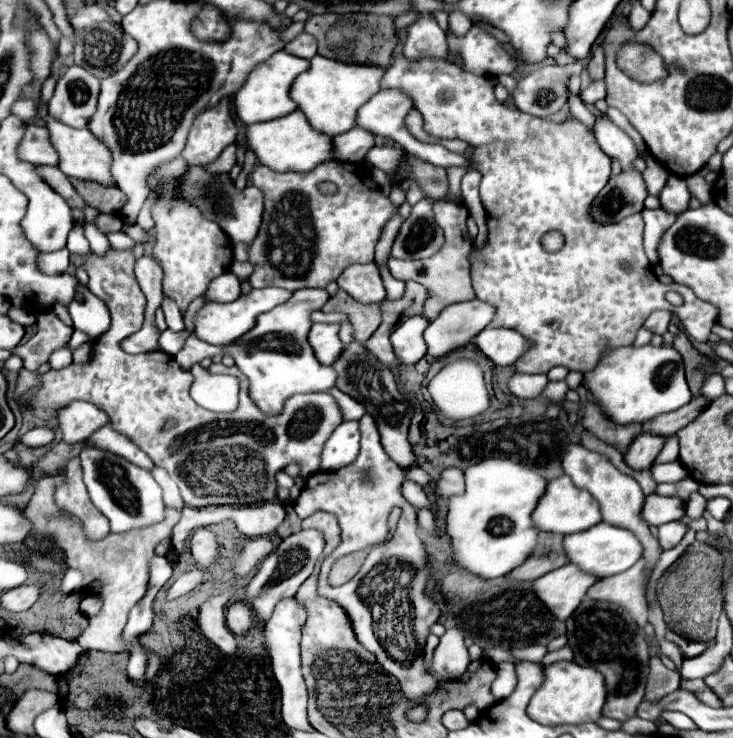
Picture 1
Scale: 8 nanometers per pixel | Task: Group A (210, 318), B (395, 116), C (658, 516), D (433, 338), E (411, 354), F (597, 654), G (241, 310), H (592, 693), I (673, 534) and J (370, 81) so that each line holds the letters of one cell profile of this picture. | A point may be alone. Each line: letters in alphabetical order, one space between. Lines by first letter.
A G
B
C
D
E
F
H
I
J

